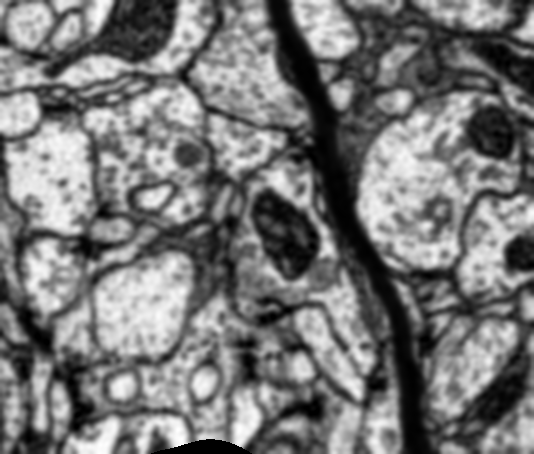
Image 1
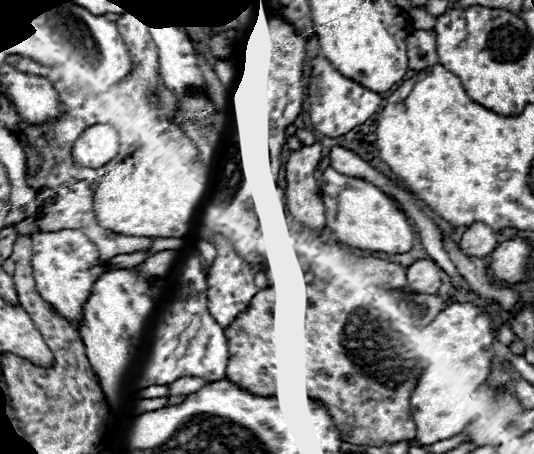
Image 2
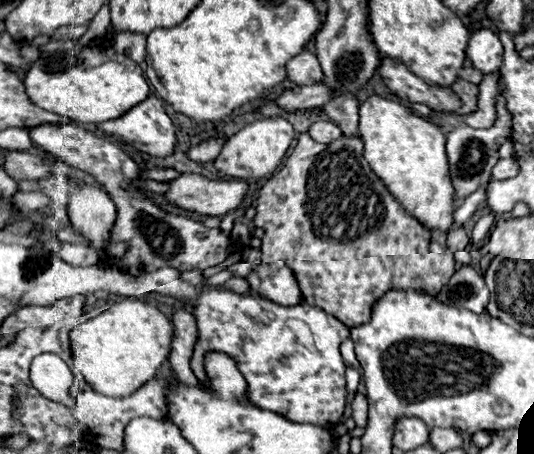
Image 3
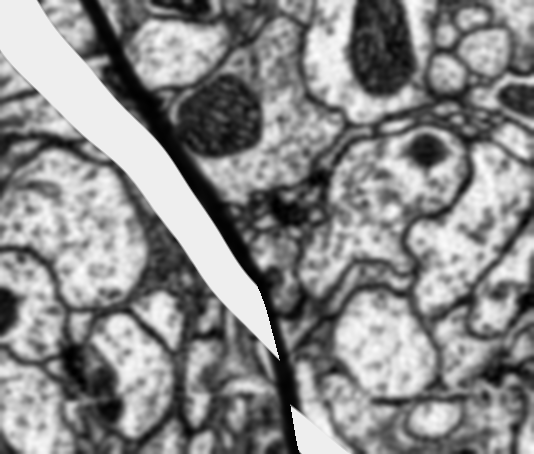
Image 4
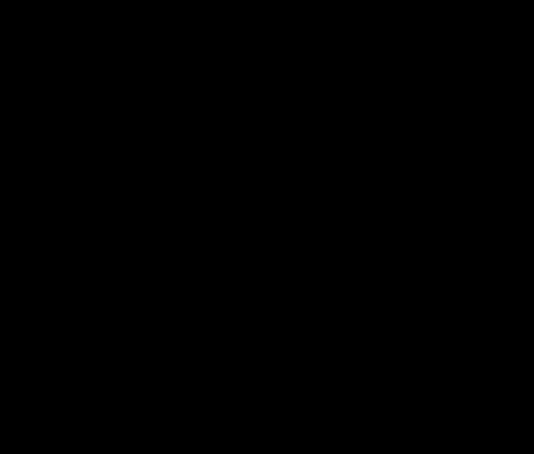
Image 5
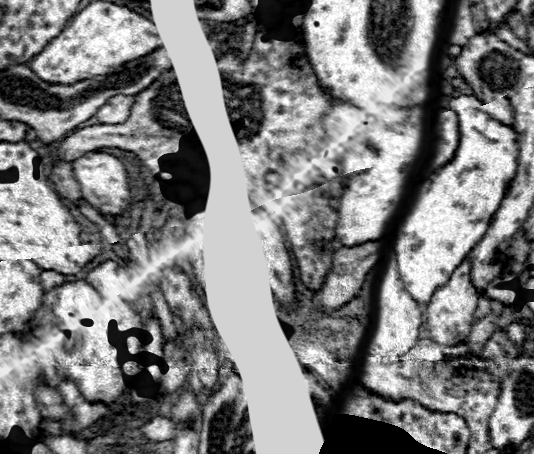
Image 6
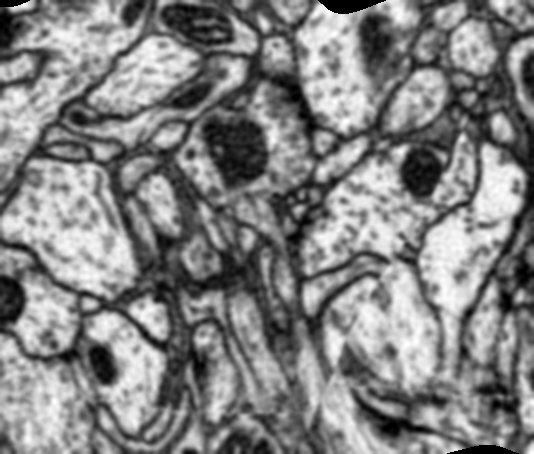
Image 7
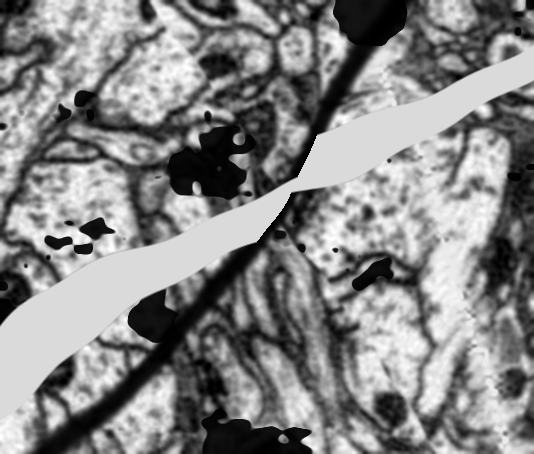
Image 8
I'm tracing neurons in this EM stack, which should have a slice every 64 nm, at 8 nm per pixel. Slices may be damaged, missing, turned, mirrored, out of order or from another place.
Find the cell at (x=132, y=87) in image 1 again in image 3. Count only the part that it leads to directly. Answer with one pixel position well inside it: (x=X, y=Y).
(x=348, y=352)

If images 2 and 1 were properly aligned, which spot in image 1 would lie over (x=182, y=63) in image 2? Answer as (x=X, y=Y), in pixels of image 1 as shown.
(x=243, y=403)

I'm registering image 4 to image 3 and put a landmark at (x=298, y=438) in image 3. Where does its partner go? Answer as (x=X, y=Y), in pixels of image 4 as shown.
(x=483, y=167)

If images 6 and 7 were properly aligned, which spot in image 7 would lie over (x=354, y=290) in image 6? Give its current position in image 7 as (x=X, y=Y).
(x=316, y=328)

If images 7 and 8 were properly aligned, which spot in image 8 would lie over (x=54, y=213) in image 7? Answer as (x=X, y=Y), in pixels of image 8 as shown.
(x=59, y=215)

